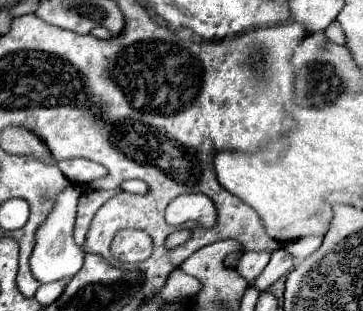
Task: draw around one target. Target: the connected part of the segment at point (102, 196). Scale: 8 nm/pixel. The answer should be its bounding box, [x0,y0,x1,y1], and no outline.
[73,191,115,245]

